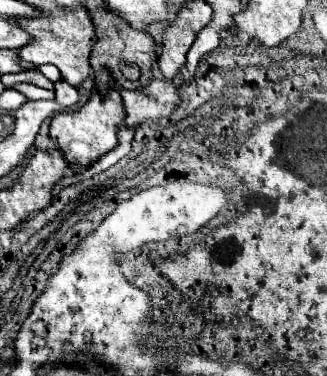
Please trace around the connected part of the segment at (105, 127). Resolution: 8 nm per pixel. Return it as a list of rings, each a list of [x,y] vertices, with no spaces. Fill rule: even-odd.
[[[110,87],[106,99],[102,99],[94,89],[90,101],[80,111],[66,111],[52,119],[50,139],[56,139],[58,149],[64,153],[70,165],[86,169],[118,145],[118,127],[122,121],[124,121],[124,107],[118,89]]]

